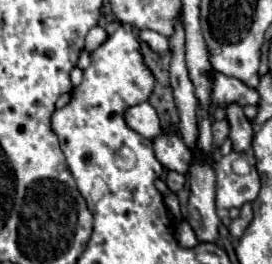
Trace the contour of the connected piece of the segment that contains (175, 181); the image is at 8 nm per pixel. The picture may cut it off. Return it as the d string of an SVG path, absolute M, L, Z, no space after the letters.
M169 171L167 177L165 177L165 183L167 183L167 187L169 187L173 193L177 193L177 191L181 191L181 189L185 187L187 175L181 175L181 173L177 173L177 171Z

